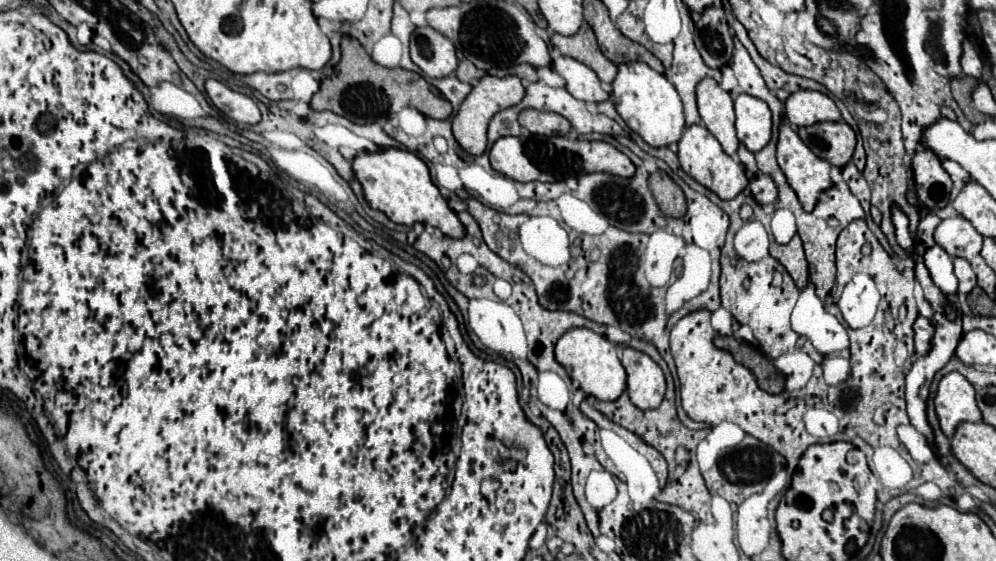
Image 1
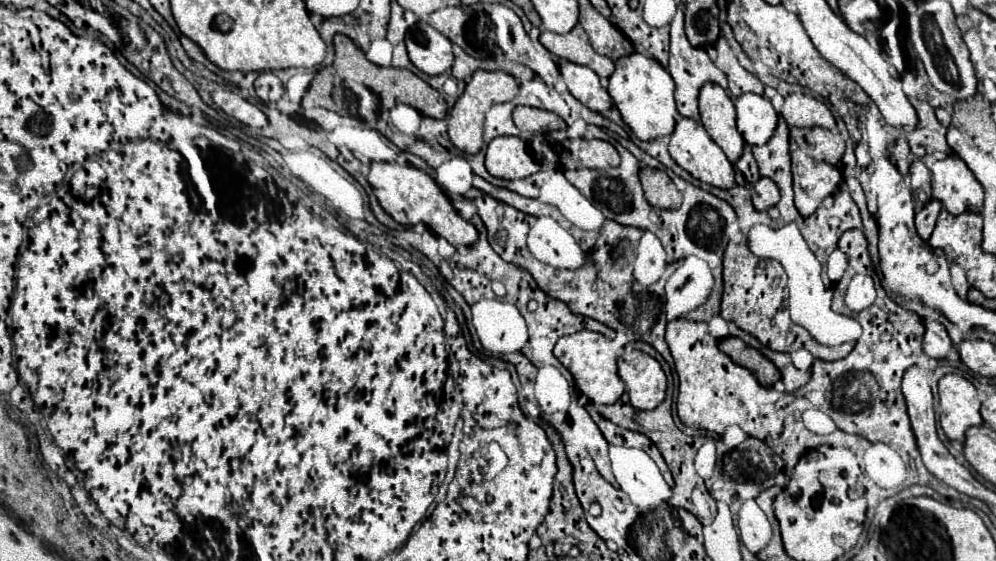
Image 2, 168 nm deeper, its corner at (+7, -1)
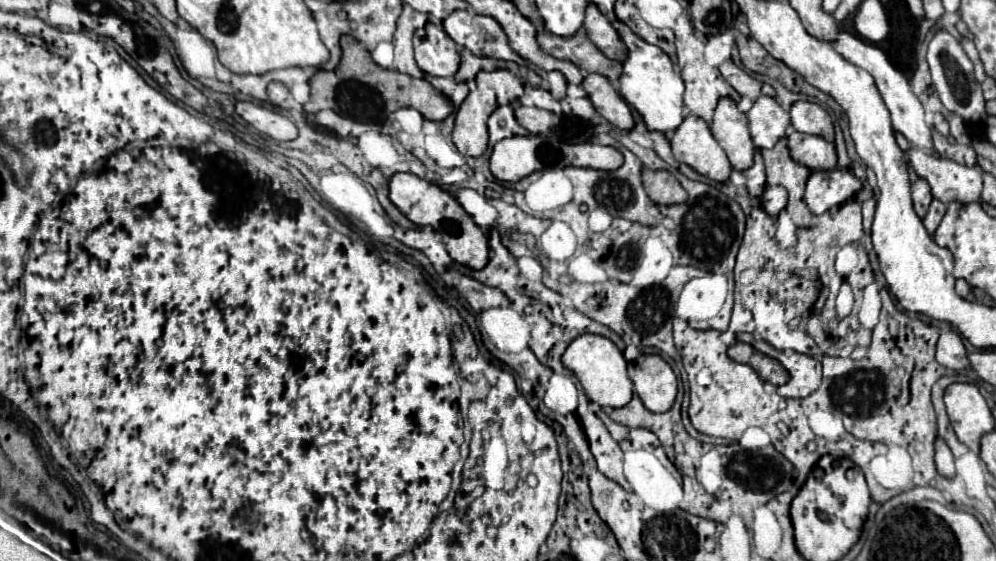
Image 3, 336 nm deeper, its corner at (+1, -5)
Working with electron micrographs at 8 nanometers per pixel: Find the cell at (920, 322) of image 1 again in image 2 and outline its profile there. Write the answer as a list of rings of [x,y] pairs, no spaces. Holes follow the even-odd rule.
[[[939,321],[925,323],[925,337],[921,341],[921,347],[925,349],[925,355],[933,359],[943,359],[949,351],[953,351],[943,323]]]

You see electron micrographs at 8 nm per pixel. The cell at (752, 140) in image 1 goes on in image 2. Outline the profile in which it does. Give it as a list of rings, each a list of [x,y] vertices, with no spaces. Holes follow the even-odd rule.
[[[755,93],[739,95],[737,103],[737,131],[749,145],[765,145],[777,125],[777,113],[769,99]]]

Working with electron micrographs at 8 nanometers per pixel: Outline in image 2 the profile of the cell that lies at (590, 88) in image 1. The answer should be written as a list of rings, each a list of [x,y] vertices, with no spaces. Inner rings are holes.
[[[563,61],[559,65],[559,73],[565,79],[569,93],[577,101],[581,101],[589,109],[599,111],[603,115],[609,111],[611,97],[609,97],[607,89],[601,85],[599,75],[593,69],[585,67],[585,65],[577,65],[577,63]]]

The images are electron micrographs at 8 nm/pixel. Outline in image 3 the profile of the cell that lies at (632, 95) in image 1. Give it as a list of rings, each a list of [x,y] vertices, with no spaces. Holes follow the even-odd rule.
[[[615,19],[611,23],[615,31],[621,35],[623,43],[629,49],[629,55],[623,63],[623,75],[619,77],[619,95],[635,107],[635,111],[643,117],[643,123],[649,131],[661,131],[661,133],[671,133],[675,131],[683,119],[683,81],[675,73],[671,59],[655,45],[649,45],[641,37],[637,37],[623,21]]]

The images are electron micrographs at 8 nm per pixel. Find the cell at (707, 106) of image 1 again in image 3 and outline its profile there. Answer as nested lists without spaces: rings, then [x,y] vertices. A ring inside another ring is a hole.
[[[723,97],[719,101],[711,123],[711,133],[727,153],[733,169],[745,171],[753,165],[755,145],[749,135],[747,117],[737,109],[733,99]]]

